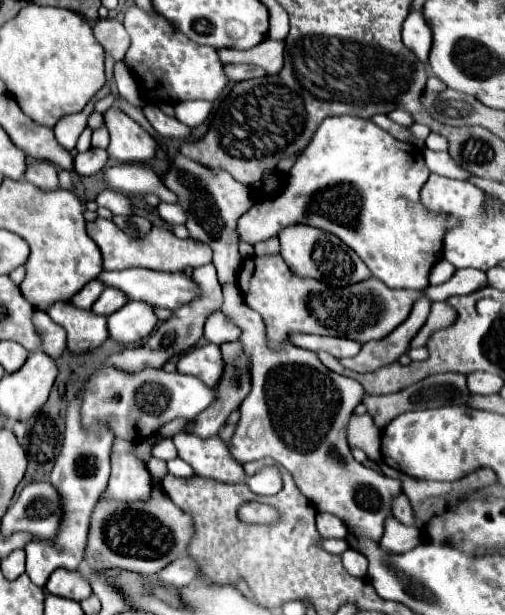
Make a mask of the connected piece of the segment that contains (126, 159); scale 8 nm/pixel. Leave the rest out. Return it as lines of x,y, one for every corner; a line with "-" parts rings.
117,105
109,107
103,117
111,135
107,153
113,159
119,163
145,163
155,155
155,139

